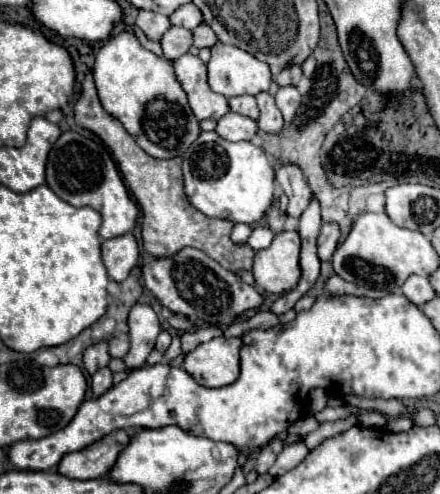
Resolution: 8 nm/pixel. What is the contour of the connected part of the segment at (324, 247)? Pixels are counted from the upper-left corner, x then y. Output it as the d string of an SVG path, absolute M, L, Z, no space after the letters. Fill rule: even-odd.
M327 222L321 226L321 234L317 240L317 248L319 248L319 258L321 260L329 260L339 244L341 238L341 228L335 222Z

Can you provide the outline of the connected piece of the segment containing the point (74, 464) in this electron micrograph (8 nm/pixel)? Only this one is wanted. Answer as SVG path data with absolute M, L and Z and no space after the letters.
M115 430L77 452L65 454L57 464L57 472L67 478L101 478L109 472L119 450L123 450L127 442L129 434L125 430Z

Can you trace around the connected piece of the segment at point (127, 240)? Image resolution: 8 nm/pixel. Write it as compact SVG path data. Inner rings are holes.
M123 234L119 238L103 240L101 250L107 274L115 282L123 282L129 276L129 272L137 266L139 246L133 234Z

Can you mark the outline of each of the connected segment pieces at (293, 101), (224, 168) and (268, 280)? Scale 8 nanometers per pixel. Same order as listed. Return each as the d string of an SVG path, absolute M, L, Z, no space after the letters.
M285 86L285 88L279 88L279 92L275 96L275 102L277 102L285 122L291 122L295 118L297 108L301 106L301 94L293 86Z
M201 132L199 138L191 144L191 150L183 154L183 178L189 202L211 218L255 224L265 216L275 198L275 172L265 150L251 142L227 142L217 132Z
M295 230L275 234L271 246L255 254L255 282L271 294L291 292L301 280L299 250L301 242Z

